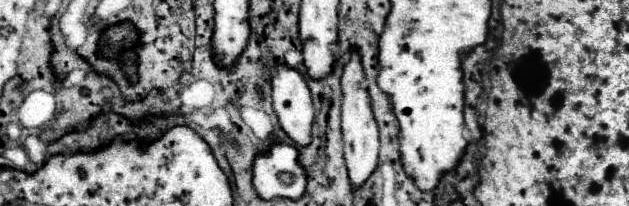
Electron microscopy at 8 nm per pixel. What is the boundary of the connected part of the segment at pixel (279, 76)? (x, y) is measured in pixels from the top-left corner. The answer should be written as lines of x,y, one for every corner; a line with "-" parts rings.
276,63
272,75
274,111
282,129
298,143
308,145
310,125
314,119
312,95
304,75
286,63

